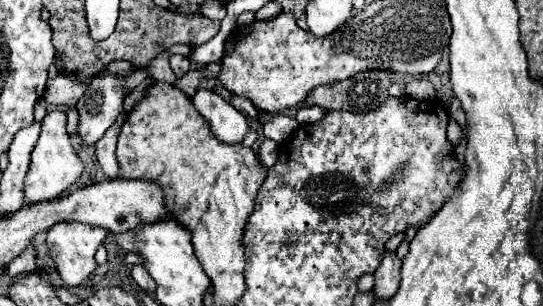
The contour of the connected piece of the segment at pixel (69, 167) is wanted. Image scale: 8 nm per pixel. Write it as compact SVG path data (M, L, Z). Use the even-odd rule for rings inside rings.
M60 110L48 112L42 120L40 138L36 142L36 148L32 150L32 162L30 170L24 180L24 198L26 204L36 204L44 200L54 200L62 192L66 192L84 172L84 162L76 154L70 136L66 134L66 114Z

